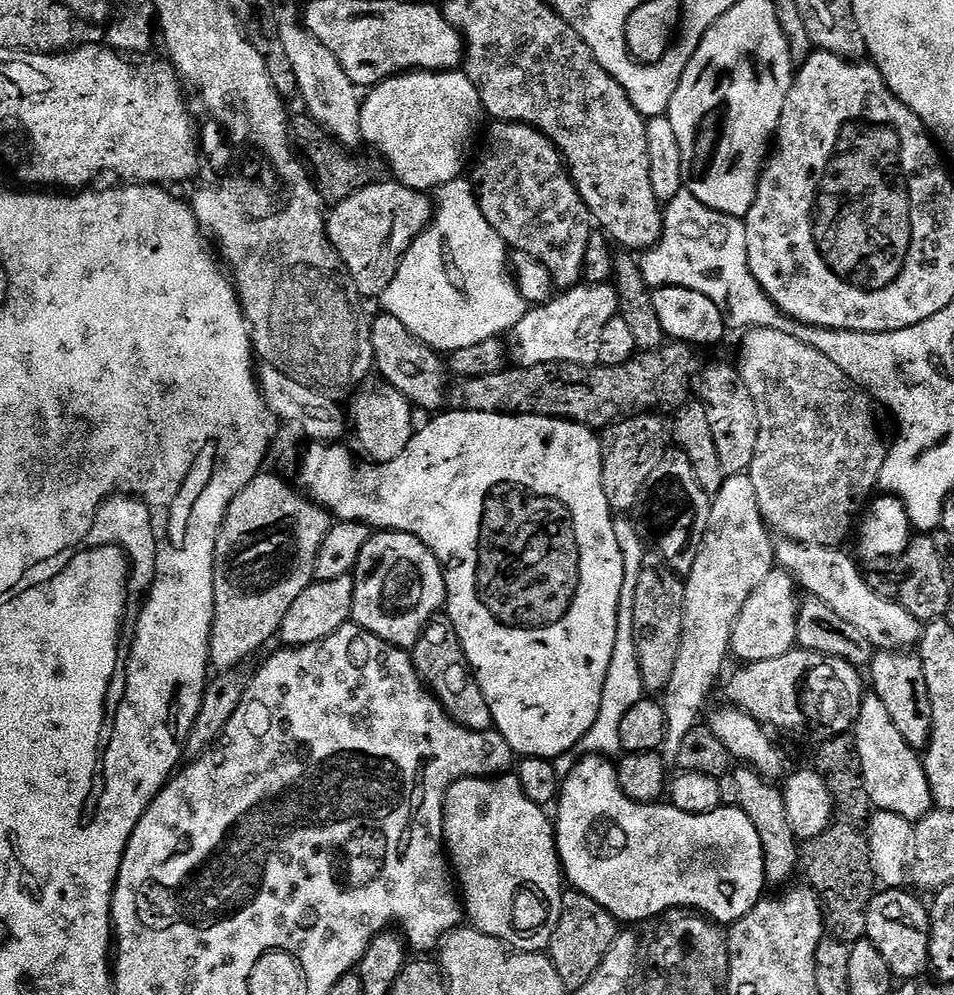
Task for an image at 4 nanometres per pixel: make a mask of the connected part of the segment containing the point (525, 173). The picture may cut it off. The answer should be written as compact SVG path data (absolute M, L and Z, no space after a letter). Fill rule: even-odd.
M498 120L489 123L488 133L483 133L484 149L480 152L480 161L476 169L470 172L473 188L476 190L476 201L480 204L482 214L486 214L486 222L494 226L512 252L521 252L546 266L550 278L557 289L575 288L581 283L586 258L586 242L590 242L590 234L594 230L594 221L586 202L578 194L560 155L552 144L536 128L528 124L515 124L509 120Z

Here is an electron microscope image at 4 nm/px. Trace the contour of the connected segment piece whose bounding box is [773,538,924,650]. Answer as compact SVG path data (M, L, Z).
M782 538L773 547L773 557L775 563L790 573L803 591L808 592L807 595L826 603L850 626L861 630L875 649L904 650L915 647L923 637L923 623L877 589L876 593L844 550Z

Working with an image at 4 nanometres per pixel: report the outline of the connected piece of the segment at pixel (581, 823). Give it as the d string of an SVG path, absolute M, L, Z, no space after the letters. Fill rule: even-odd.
M584 756L577 759L574 770L570 770L563 777L560 799L554 808L554 827L556 830L556 849L560 855L560 866L567 883L575 891L594 898L594 902L598 902L598 906L606 909L618 922L625 922L624 920L647 922L653 916L660 916L664 912L695 910L697 913L711 918L717 925L731 926L743 918L765 895L766 881L762 842L758 838L758 830L754 830L754 822L750 822L750 818L746 818L746 814L741 808L722 806L710 814L686 814L674 807L671 802L639 804L631 800L622 790L622 786L618 782L616 764L611 759L602 756Z

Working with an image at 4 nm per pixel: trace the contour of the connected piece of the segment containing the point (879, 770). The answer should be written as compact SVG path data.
M874 694L865 695L860 713L854 721L854 735L858 746L858 758L862 758L862 774L866 782L866 794L873 809L919 822L933 811L932 787L926 778L921 753L911 748L898 734L898 729L886 710L886 702Z

